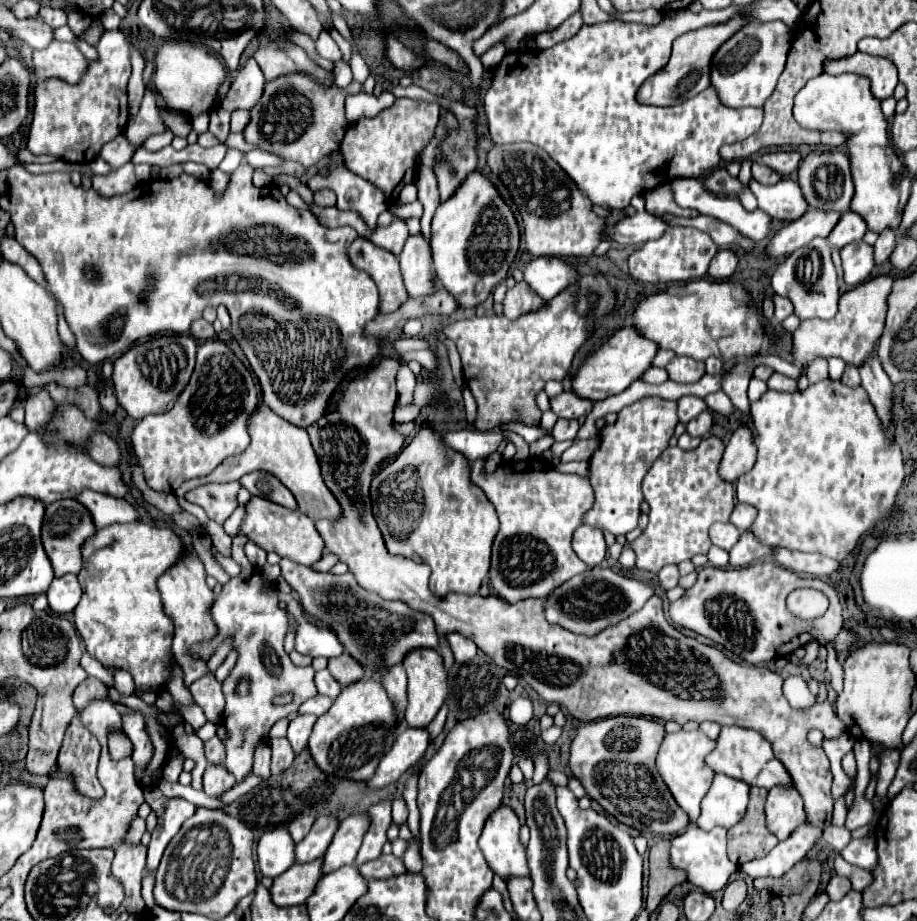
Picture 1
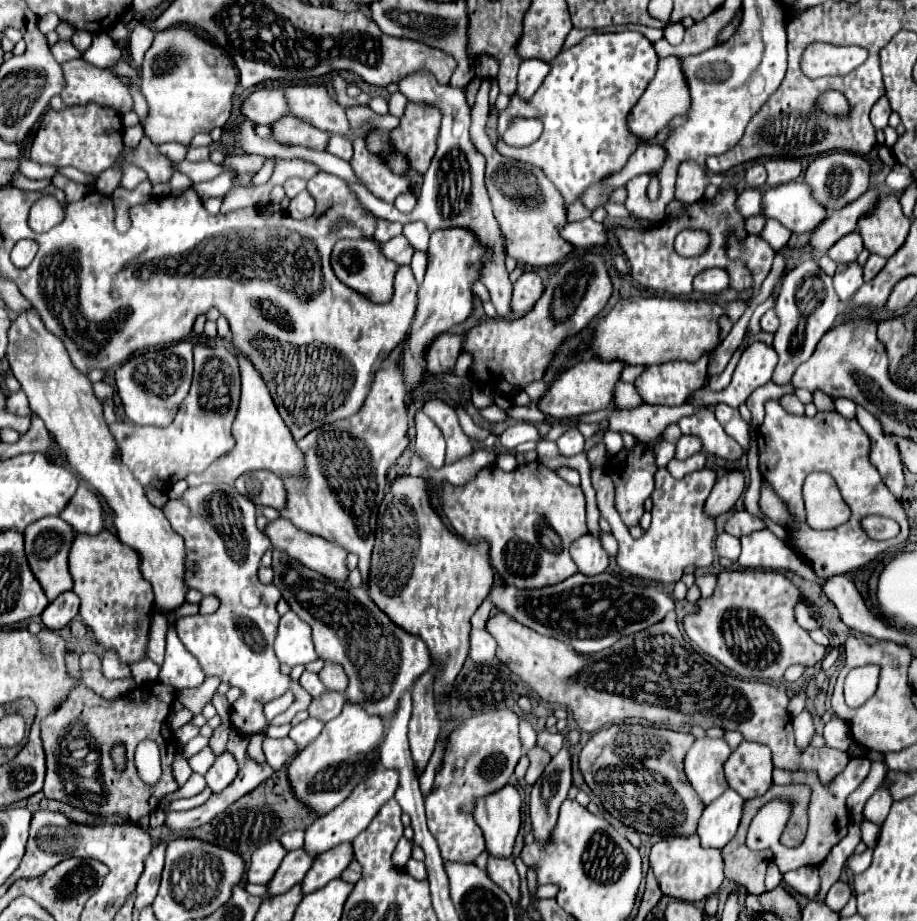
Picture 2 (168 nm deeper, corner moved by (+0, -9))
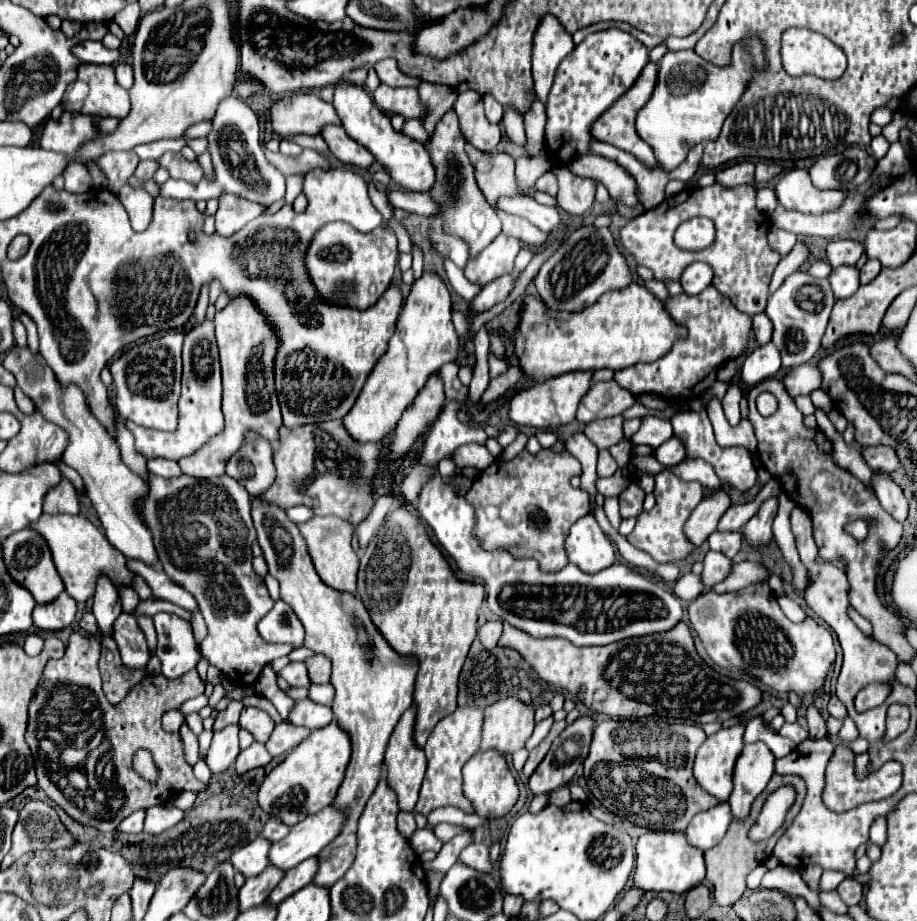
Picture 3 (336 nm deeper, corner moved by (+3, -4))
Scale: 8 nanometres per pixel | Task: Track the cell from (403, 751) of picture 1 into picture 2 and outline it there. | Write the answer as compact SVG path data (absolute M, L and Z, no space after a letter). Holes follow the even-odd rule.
M380 767L376 769L372 775L368 775L368 779L364 783L360 783L352 793L350 797L340 803L336 809L332 809L330 813L322 815L316 819L316 823L312 823L308 829L306 829L306 851L308 853L324 853L328 849L332 849L334 845L338 845L340 841L352 841L360 831L364 831L368 827L368 823L374 819L374 815L380 811L380 807L394 797L394 791L398 787L398 779L400 775L396 775L396 771L392 769L386 769L386 767Z

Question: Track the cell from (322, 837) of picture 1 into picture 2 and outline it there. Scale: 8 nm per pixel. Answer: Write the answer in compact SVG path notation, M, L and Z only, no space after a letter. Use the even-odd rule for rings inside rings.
M304 847L296 849L296 851L288 851L282 865L278 867L276 875L268 883L270 895L286 893L290 887L300 883L304 879L304 875L308 873L308 867L312 867L312 863L314 863L312 855L308 855L308 851L304 851Z

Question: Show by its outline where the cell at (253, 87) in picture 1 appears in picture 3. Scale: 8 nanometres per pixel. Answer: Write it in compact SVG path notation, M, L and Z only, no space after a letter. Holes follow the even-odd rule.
M297 92L285 96L271 108L273 130L281 136L309 134L317 136L325 126L341 124L331 104L323 102L317 92Z

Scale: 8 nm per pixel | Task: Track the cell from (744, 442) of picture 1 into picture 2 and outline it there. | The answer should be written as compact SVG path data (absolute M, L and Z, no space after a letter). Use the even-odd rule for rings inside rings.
M740 469L726 471L722 477L718 477L706 501L706 513L710 515L726 513L738 501L742 491L744 491L744 473Z

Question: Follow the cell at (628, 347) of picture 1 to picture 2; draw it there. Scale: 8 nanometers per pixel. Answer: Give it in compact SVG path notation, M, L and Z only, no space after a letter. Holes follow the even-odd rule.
M598 357L580 361L572 369L568 369L564 375L560 375L558 381L552 383L552 387L548 389L546 397L540 401L538 407L556 419L608 409L614 403L614 391L616 391L616 385L620 381L624 367L626 365L620 361L602 361Z

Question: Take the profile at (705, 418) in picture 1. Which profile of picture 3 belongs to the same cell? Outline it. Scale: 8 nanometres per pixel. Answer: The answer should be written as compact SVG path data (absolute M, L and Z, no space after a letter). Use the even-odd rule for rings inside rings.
M673 436L669 442L665 442L663 446L659 446L655 450L655 458L663 468L671 468L671 466L677 466L679 462L685 460L685 448L681 446L681 440L677 440Z

